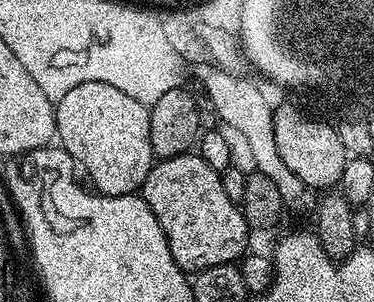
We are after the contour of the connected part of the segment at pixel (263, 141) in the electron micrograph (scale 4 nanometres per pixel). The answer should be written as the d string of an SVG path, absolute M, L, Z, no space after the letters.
M203 73L200 76L200 85L209 97L214 97L214 109L220 109L217 120L227 125L227 130L235 129L242 133L246 140L246 149L250 152L250 157L254 160L253 168L257 172L268 175L272 183L276 183L276 188L280 190L280 199L287 210L294 213L306 213L315 208L316 193L309 189L304 183L304 179L299 179L288 171L288 166L284 164L284 159L280 159L280 150L276 147L276 131L274 130L274 110L275 106L270 105L266 98L263 87L257 80L248 78L238 78L236 75L223 75L221 73Z

